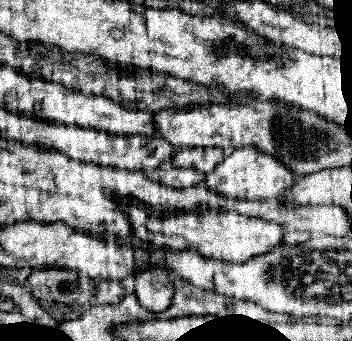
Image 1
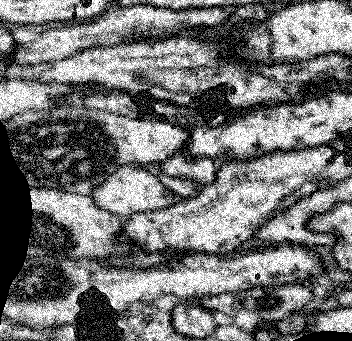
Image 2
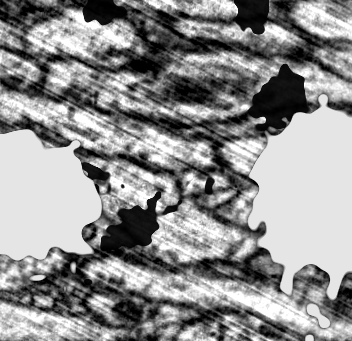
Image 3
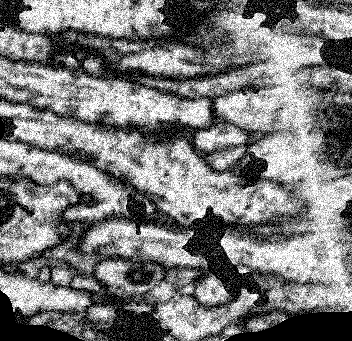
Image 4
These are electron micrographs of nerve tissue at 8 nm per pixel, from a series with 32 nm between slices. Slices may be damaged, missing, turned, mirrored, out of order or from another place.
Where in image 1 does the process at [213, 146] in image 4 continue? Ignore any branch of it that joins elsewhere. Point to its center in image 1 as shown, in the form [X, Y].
[204, 159]

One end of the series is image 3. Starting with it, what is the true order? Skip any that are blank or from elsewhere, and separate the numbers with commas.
3, 2, 4, 1

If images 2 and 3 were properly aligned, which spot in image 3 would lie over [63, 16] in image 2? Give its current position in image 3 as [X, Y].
[343, 35]

